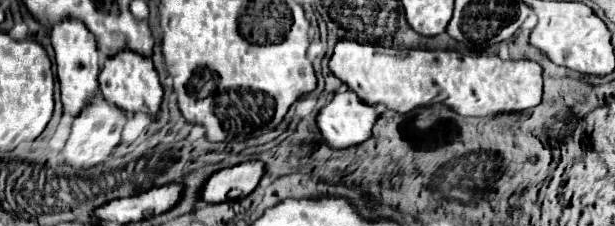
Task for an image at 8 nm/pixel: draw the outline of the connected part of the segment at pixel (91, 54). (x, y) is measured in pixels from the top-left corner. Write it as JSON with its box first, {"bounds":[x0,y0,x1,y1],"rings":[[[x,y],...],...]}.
{"bounds":[50,17,100,117],"rings":[[[72,17],[60,21],[52,27],[50,39],[52,39],[52,47],[56,51],[56,65],[58,65],[58,79],[60,79],[60,89],[62,89],[64,111],[68,111],[76,117],[78,111],[96,93],[98,73],[100,73],[100,65],[98,65],[100,51],[98,51],[94,35],[86,27],[82,27],[80,19],[72,19]]]}

